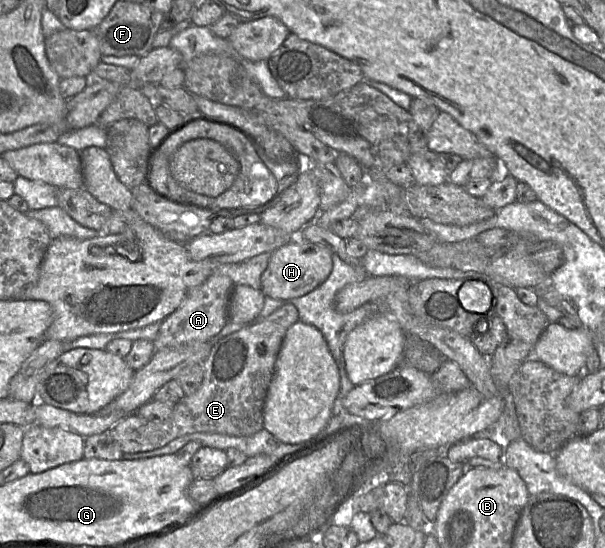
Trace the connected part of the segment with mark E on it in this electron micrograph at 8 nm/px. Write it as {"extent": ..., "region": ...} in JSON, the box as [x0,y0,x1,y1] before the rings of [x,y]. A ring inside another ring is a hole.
{"extent":[109,304,299,453],"region":[[[287,304],[276,309],[261,321],[251,323],[231,333],[211,348],[202,362],[203,381],[199,389],[190,396],[184,396],[164,421],[149,421],[137,413],[128,415],[117,422],[109,433],[124,453],[151,451],[167,445],[172,440],[190,433],[219,433],[229,436],[251,436],[264,428],[263,407],[269,384],[273,378],[275,362],[288,328],[299,321],[295,306]]]}

